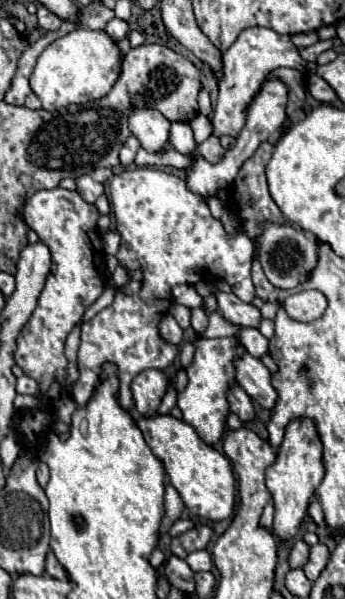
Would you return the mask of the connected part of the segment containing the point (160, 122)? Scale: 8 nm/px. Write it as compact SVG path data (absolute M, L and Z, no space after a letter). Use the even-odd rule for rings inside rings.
M132 108L128 116L128 128L148 152L160 152L162 146L168 144L170 122L158 110Z

